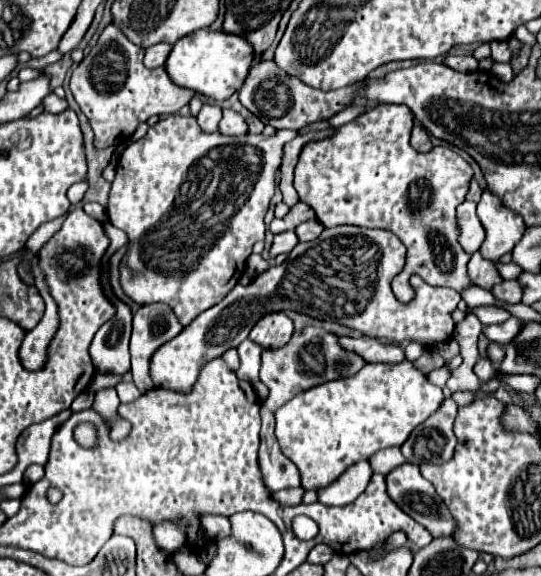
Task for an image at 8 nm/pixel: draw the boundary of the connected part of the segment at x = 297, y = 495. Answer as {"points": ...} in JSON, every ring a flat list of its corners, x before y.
{"points":[[300,486,297,488,283,489,274,494,272,498,277,500,280,504,294,506,302,502,304,489]]}

